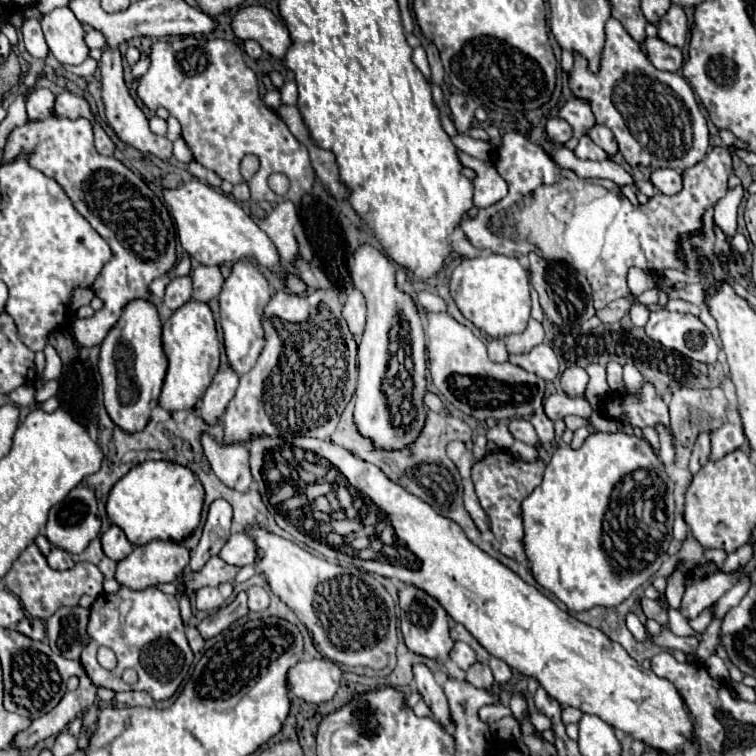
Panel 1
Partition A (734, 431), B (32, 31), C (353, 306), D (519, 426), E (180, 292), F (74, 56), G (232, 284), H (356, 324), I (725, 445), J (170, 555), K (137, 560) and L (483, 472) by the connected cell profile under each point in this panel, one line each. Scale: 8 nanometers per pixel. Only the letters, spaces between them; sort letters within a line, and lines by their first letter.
A I
B
C H
D
E
F
G
J K
L

